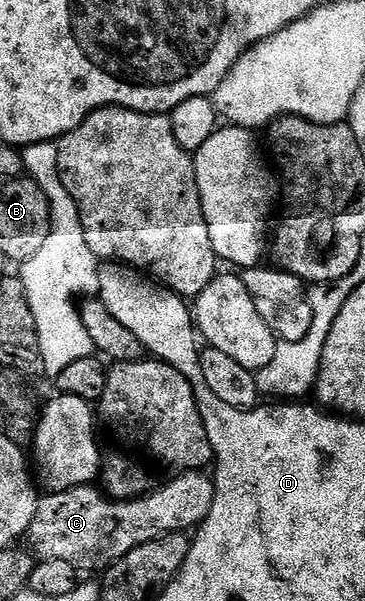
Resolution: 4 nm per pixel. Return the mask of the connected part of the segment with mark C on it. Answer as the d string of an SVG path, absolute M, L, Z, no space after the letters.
M201 471L181 473L165 485L134 496L134 501L108 501L93 488L97 487L86 483L74 489L49 491L38 500L27 541L40 560L71 563L78 571L105 571L140 545L171 533L196 530L213 507L213 482Z

